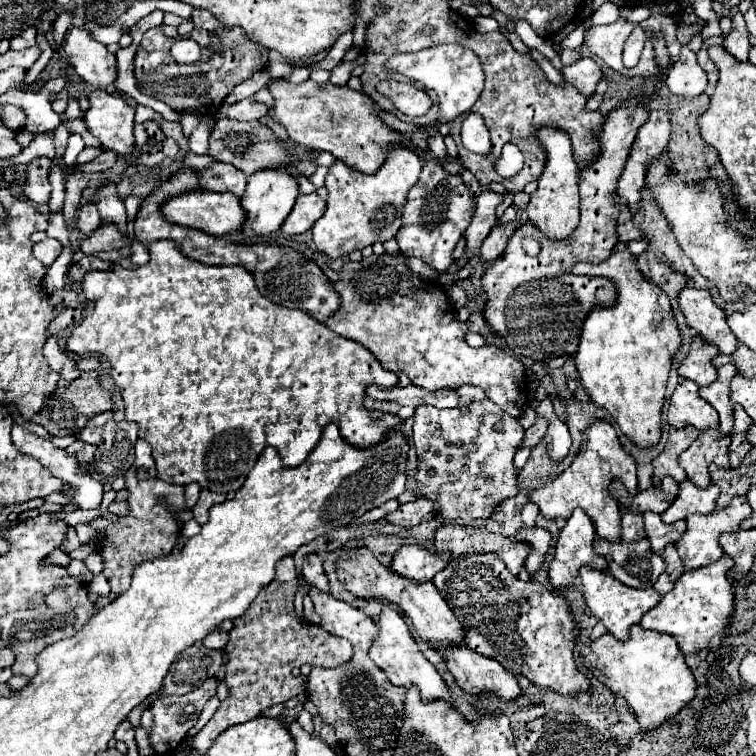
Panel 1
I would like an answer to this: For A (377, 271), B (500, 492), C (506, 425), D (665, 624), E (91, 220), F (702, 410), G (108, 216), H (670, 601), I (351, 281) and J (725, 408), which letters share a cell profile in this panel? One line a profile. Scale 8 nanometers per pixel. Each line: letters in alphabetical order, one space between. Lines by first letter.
A I
B C
D H
E
F
G
J

